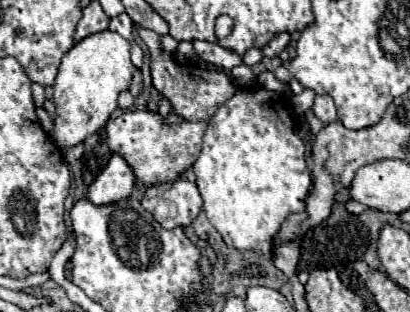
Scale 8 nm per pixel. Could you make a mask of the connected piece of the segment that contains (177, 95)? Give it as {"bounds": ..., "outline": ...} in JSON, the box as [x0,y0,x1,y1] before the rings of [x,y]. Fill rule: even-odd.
{"bounds":[135,25,235,121],"outline":[[[135,25],[139,37],[149,45],[151,49],[151,77],[153,77],[153,85],[159,93],[163,93],[177,115],[181,115],[185,121],[209,121],[213,117],[213,113],[227,101],[233,97],[235,93],[235,85],[231,83],[231,79],[225,73],[217,73],[217,71],[209,71],[209,69],[199,69],[199,67],[189,67],[189,65],[181,65],[173,59],[173,55],[161,51],[161,43],[159,43],[159,35],[155,31],[149,31],[145,27]]]}

